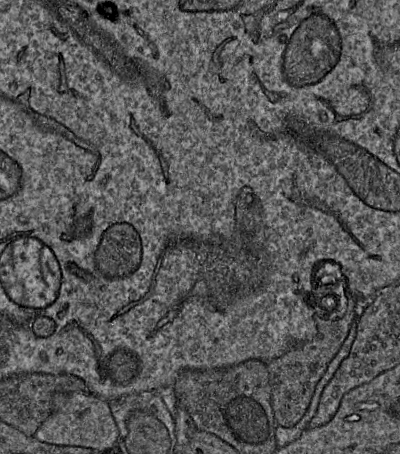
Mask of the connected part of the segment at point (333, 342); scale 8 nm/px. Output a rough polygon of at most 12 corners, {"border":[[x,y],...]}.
{"border":[[352,295],[319,301],[317,335],[266,364],[278,425],[293,427],[348,335]]}

